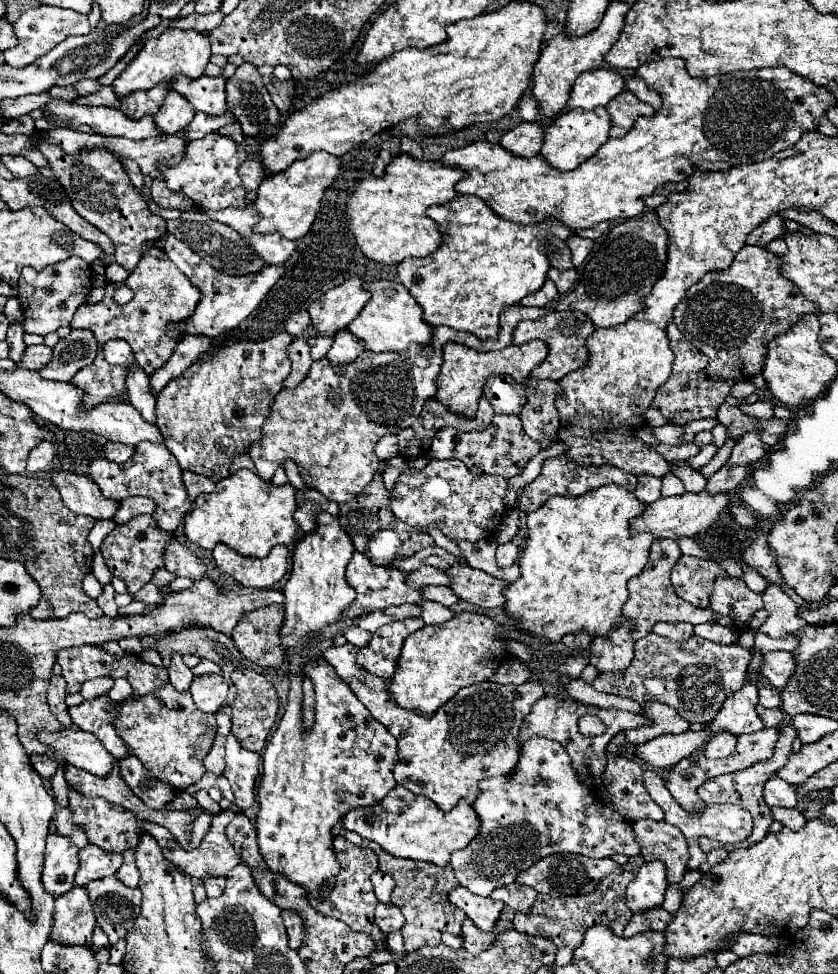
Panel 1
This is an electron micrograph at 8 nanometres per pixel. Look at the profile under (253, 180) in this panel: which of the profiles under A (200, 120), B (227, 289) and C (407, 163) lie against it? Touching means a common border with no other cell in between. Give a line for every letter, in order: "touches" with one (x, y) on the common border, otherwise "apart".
A: apart
B: apart
C: apart

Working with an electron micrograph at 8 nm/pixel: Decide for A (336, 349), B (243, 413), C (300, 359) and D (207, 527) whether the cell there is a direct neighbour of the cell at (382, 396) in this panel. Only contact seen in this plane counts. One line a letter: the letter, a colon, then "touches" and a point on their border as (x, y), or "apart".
A: touches (344, 363)
B: touches (265, 420)
C: touches (302, 379)
D: touches (261, 476)

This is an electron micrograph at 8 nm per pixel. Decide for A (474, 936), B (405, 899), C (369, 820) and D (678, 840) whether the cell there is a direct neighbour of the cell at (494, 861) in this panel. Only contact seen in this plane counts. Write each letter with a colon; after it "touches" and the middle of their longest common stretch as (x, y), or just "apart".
A: apart
B: touches (454, 875)
C: touches (473, 838)
D: touches (636, 838)

